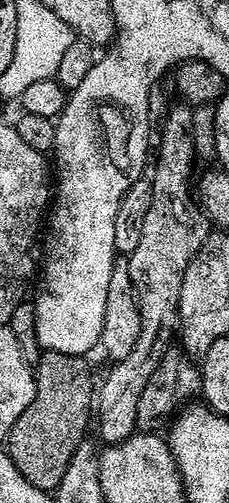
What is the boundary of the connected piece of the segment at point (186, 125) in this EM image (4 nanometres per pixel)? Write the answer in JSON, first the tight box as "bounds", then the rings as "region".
{"bounds":[94,100,210,444],"region":[[[176,100],[176,103],[168,110],[168,115],[164,118],[164,127],[160,130],[160,147],[155,147],[154,162],[156,158],[156,167],[150,170],[150,179],[153,186],[153,199],[150,203],[150,210],[146,212],[146,218],[142,225],[142,236],[138,243],[138,248],[134,249],[131,254],[127,255],[126,261],[128,263],[128,271],[130,272],[130,280],[134,284],[134,292],[138,300],[138,308],[142,316],[142,332],[138,332],[138,344],[134,344],[130,356],[126,356],[126,360],[115,363],[111,368],[112,371],[104,378],[104,383],[99,383],[98,393],[94,398],[94,426],[100,429],[101,443],[111,444],[114,442],[121,442],[126,440],[131,434],[137,433],[136,417],[138,416],[138,399],[142,397],[142,388],[146,388],[146,384],[150,384],[150,375],[154,372],[154,368],[158,368],[158,360],[162,360],[162,356],[173,345],[174,339],[178,334],[178,315],[180,312],[180,293],[182,292],[182,276],[186,276],[186,268],[190,268],[190,260],[194,260],[196,253],[202,248],[202,244],[206,241],[210,233],[210,223],[208,215],[200,209],[200,204],[197,195],[194,193],[194,174],[192,178],[192,169],[198,165],[196,157],[196,149],[194,148],[194,116],[192,115],[193,107],[183,100]]]}

